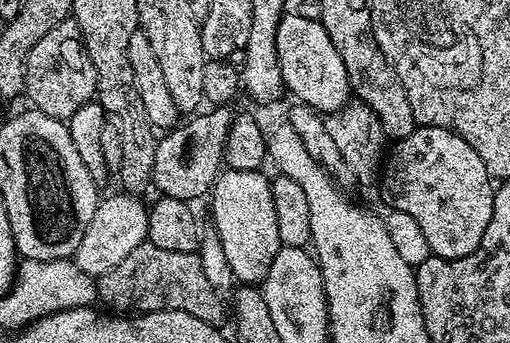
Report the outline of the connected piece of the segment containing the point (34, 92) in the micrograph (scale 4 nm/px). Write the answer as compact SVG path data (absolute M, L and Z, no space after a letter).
M71 18L58 22L58 26L54 26L54 30L30 50L30 58L26 58L23 95L28 96L32 103L29 105L35 111L66 122L74 110L93 103L95 94L96 71L94 62L90 62L90 54L86 54L82 30Z

